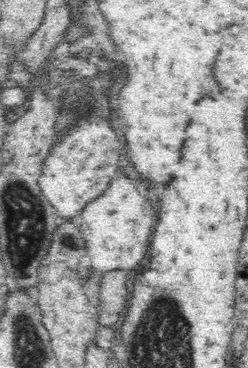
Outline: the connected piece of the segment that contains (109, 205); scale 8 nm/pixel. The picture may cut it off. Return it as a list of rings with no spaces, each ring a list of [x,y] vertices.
[[[117,176],[99,197],[83,208],[78,220],[86,249],[78,263],[79,276],[83,281],[114,269],[133,269],[139,265],[139,261],[143,265],[143,257],[148,253],[151,239],[151,227],[155,223],[145,213],[151,213],[149,199],[139,193],[135,181]]]

